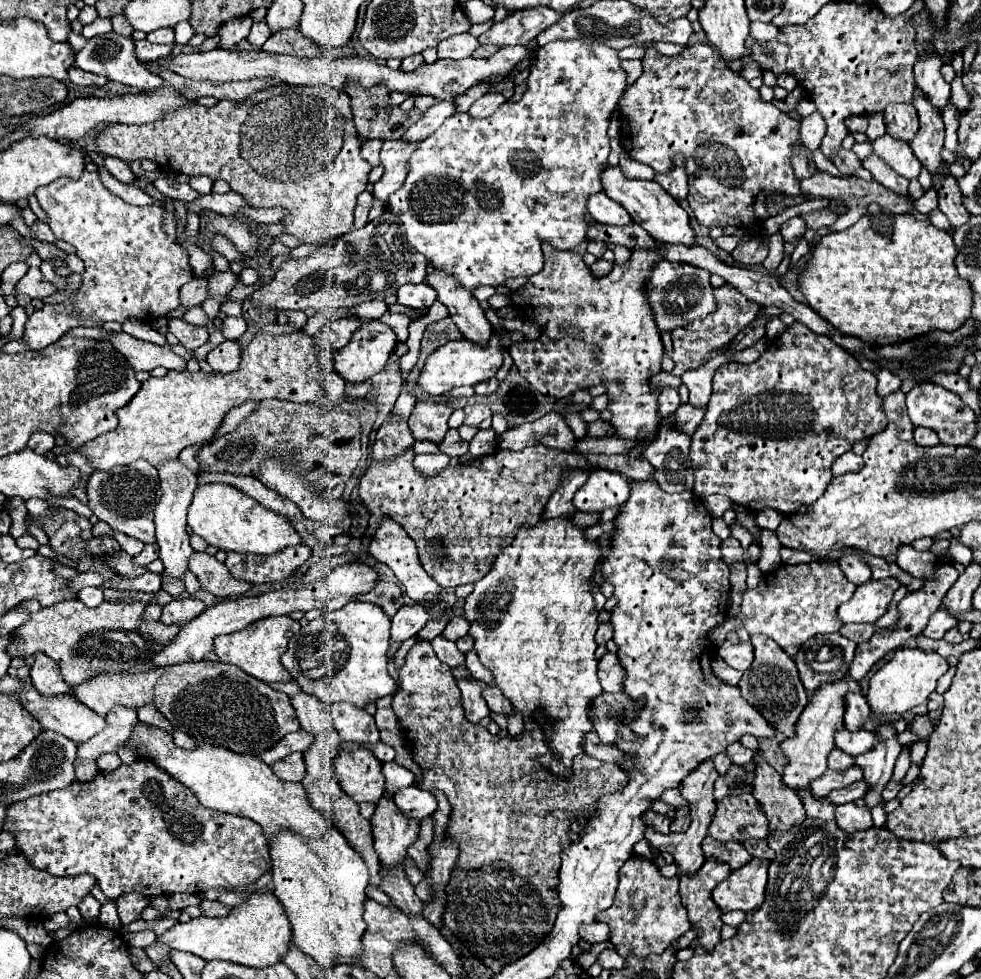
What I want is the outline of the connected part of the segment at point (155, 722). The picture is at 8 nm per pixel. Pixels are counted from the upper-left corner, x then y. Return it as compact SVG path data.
M144 706L144 708L140 708L140 712L138 712L138 720L140 720L142 724L156 726L156 728L160 728L160 730L166 730L168 734L174 734L170 722L168 722L168 720L154 708L154 706Z

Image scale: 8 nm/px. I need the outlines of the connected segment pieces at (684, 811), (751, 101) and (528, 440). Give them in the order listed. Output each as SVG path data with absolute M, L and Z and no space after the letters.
M686 806L676 810L676 818L674 818L672 826L670 826L672 832L682 832L684 828L688 828L688 824L690 824L690 814L688 814L688 812L690 812L690 810L688 810Z
M694 44L693 46L687 46L676 56L664 56L656 48L648 48L646 58L642 60L642 66L644 66L644 74L632 86L628 86L628 90L624 92L624 96L622 96L620 104L618 104L620 106L620 142L622 142L622 148L626 150L626 154L632 160L648 164L658 174L666 174L666 172L670 172L674 168L674 164L672 164L672 156L674 154L678 154L678 152L684 154L684 158L686 158L686 166L684 168L686 168L688 182L690 182L688 202L690 202L690 208L694 212L694 218L702 226L708 226L708 228L712 228L712 226L736 226L736 228L746 228L746 230L760 228L760 226L756 226L760 222L760 218L754 212L754 202L756 202L760 192L766 196L766 208L768 208L770 216L778 216L782 210L786 210L790 206L796 206L796 204L802 204L806 200L806 194L800 188L800 180L794 176L794 168L792 168L794 146L800 144L800 134L798 134L800 132L800 124L796 120L788 118L784 112L780 112L774 104L764 102L760 98L758 90L754 90L742 76L732 72L724 64L724 60L720 60L720 52L716 52L716 48L712 48L710 44Z
M550 412L536 422L510 428L500 438L496 436L496 448L500 444L502 450L524 450L534 444L544 444L548 448L572 452L576 448L576 442L578 440L568 428L564 416L556 412Z

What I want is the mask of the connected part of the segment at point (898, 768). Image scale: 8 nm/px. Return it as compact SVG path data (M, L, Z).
M903 748L896 760L892 779L895 781L901 781L905 777L910 765L910 750L908 750L907 748Z

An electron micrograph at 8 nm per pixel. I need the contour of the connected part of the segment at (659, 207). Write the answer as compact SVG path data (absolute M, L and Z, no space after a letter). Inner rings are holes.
M604 164L604 172L602 172L602 190L608 198L616 200L618 204L622 204L628 214L632 216L632 220L636 224L640 224L652 238L656 238L656 242L662 244L694 244L694 232L690 228L690 220L688 214L680 208L680 204L668 196L668 192L664 192L664 188L660 188L660 184L652 182L652 180L630 180L622 174L620 166L610 166Z

